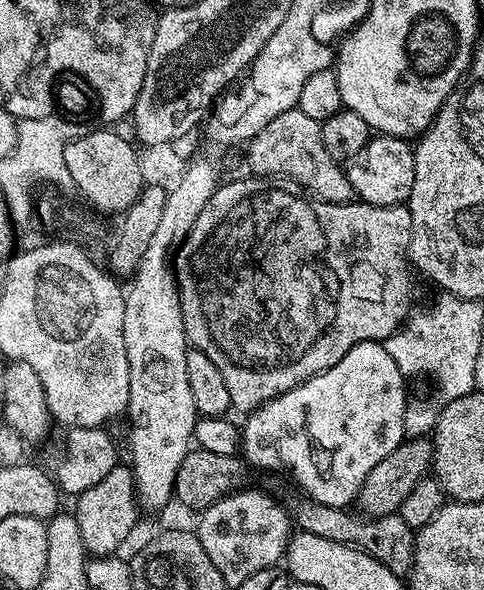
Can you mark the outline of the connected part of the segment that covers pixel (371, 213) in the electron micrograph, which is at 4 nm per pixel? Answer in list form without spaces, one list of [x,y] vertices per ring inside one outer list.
[[[246,174],[243,180],[230,180],[219,183],[218,189],[208,198],[208,206],[200,210],[200,218],[196,218],[196,226],[182,243],[176,257],[176,275],[178,277],[178,297],[184,314],[184,330],[189,347],[198,348],[220,369],[220,375],[228,385],[230,403],[242,414],[249,414],[254,409],[267,404],[272,398],[300,386],[308,378],[336,366],[352,346],[360,342],[377,340],[385,342],[397,328],[402,327],[412,311],[410,299],[414,296],[414,284],[410,281],[412,265],[409,258],[410,235],[412,234],[412,214],[406,204],[392,206],[376,206],[351,202],[349,204],[333,204],[306,194],[294,192],[278,192],[277,183],[262,182],[254,174]]]

